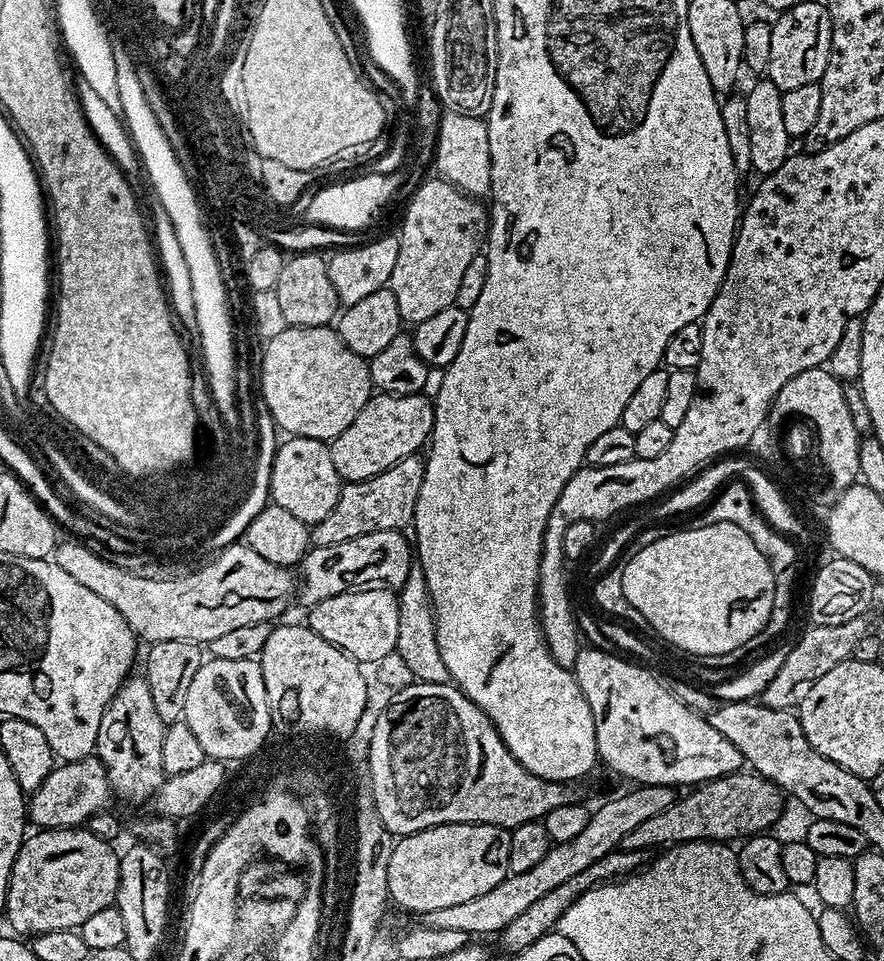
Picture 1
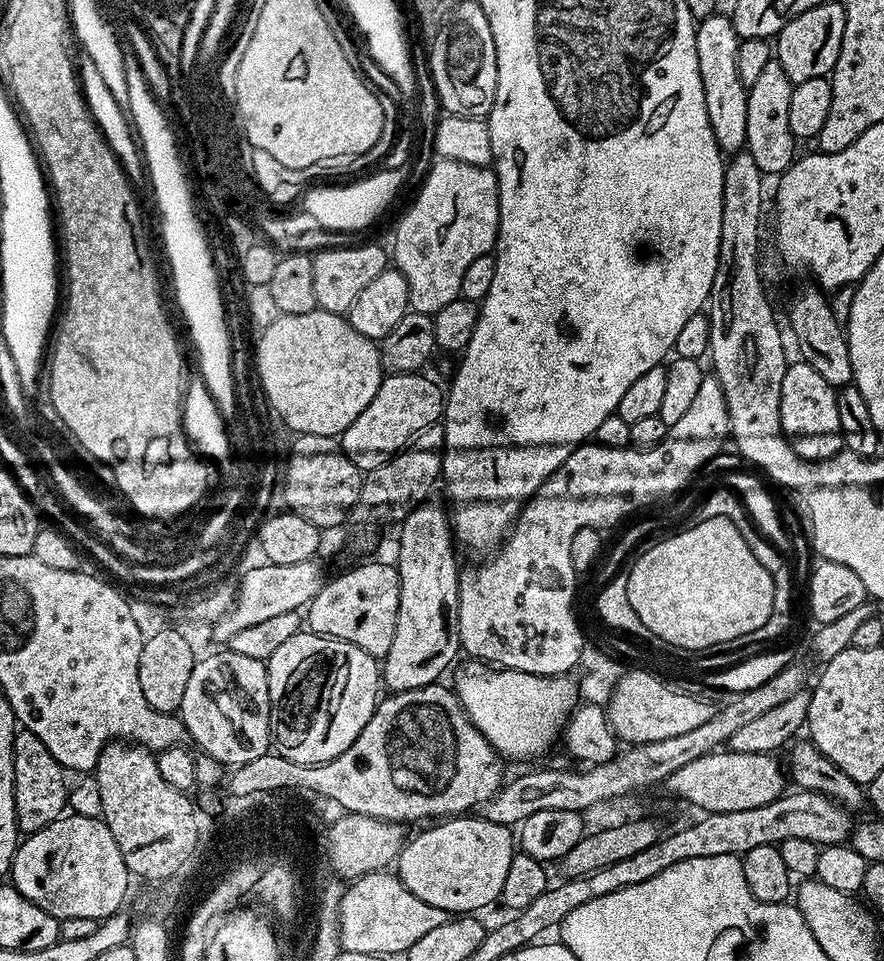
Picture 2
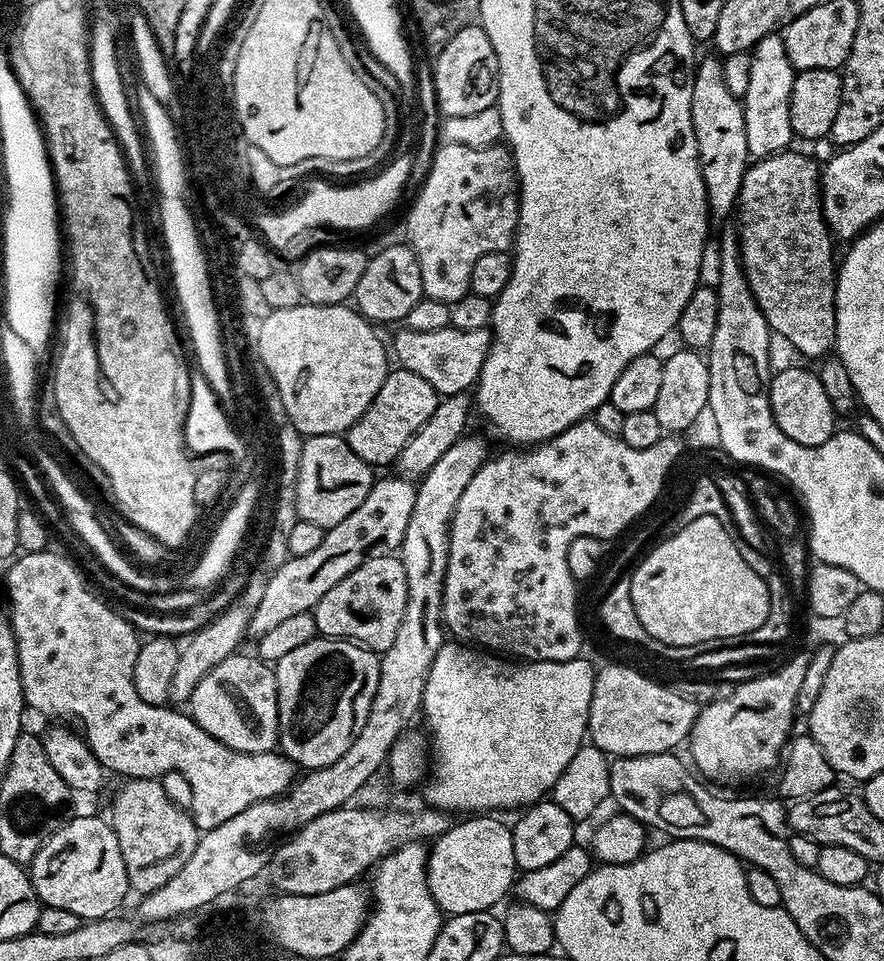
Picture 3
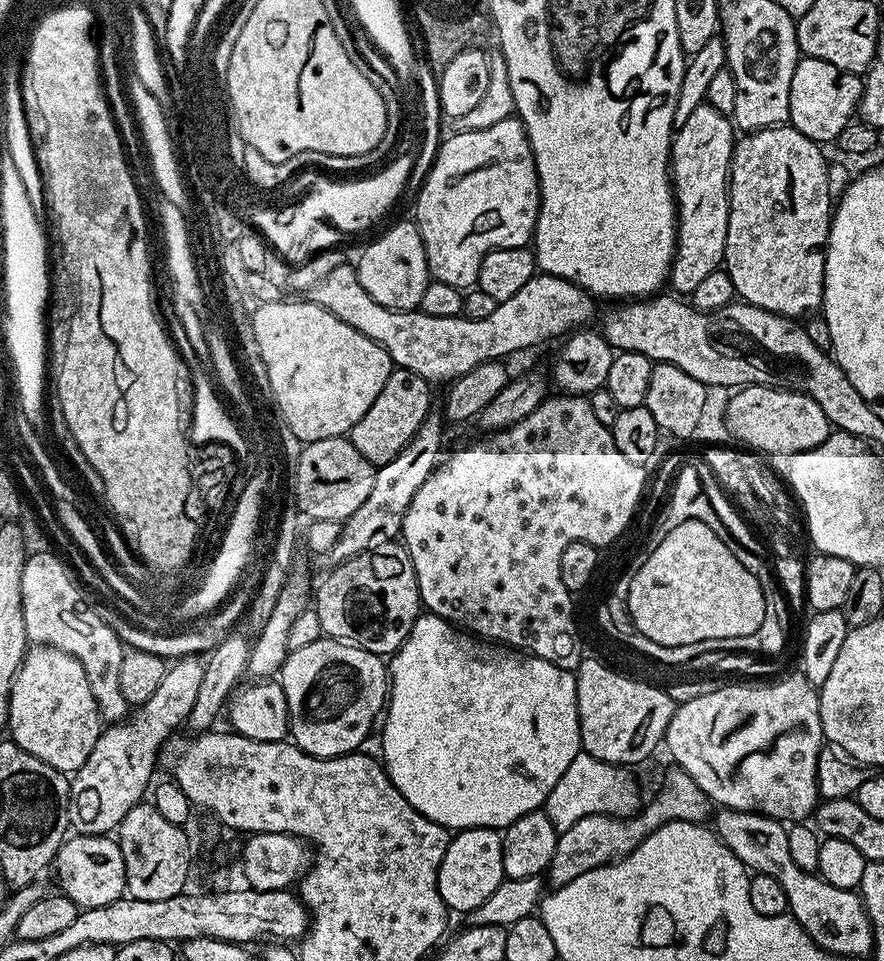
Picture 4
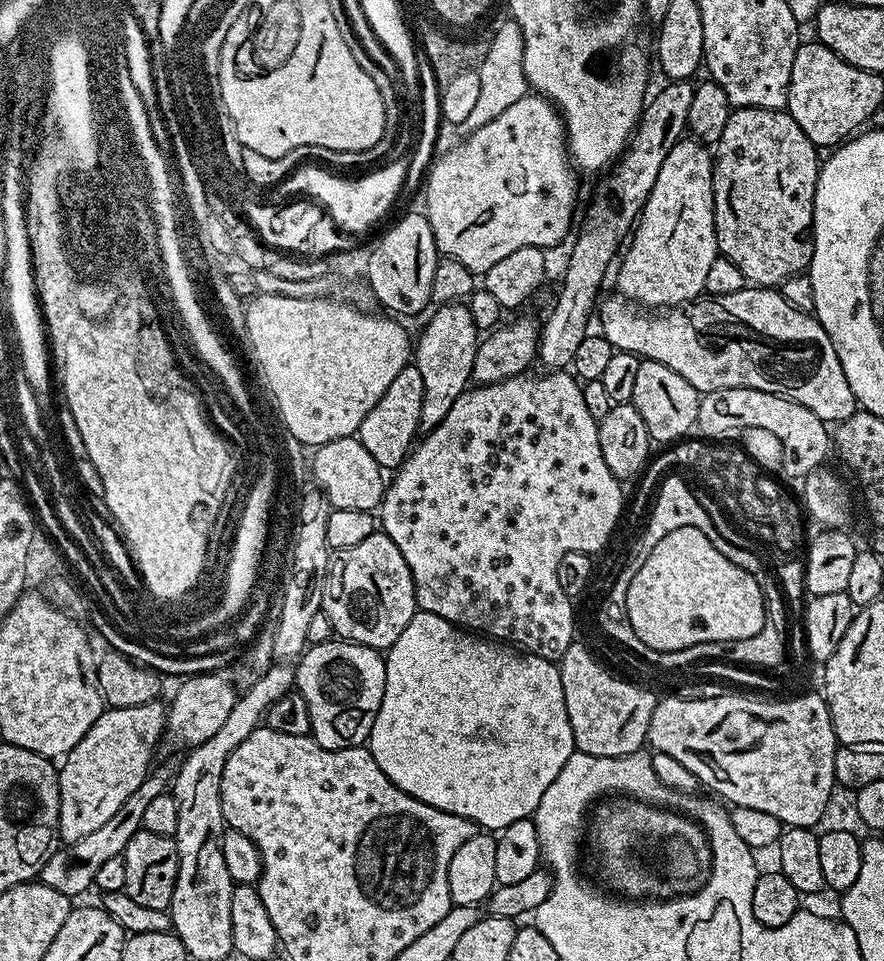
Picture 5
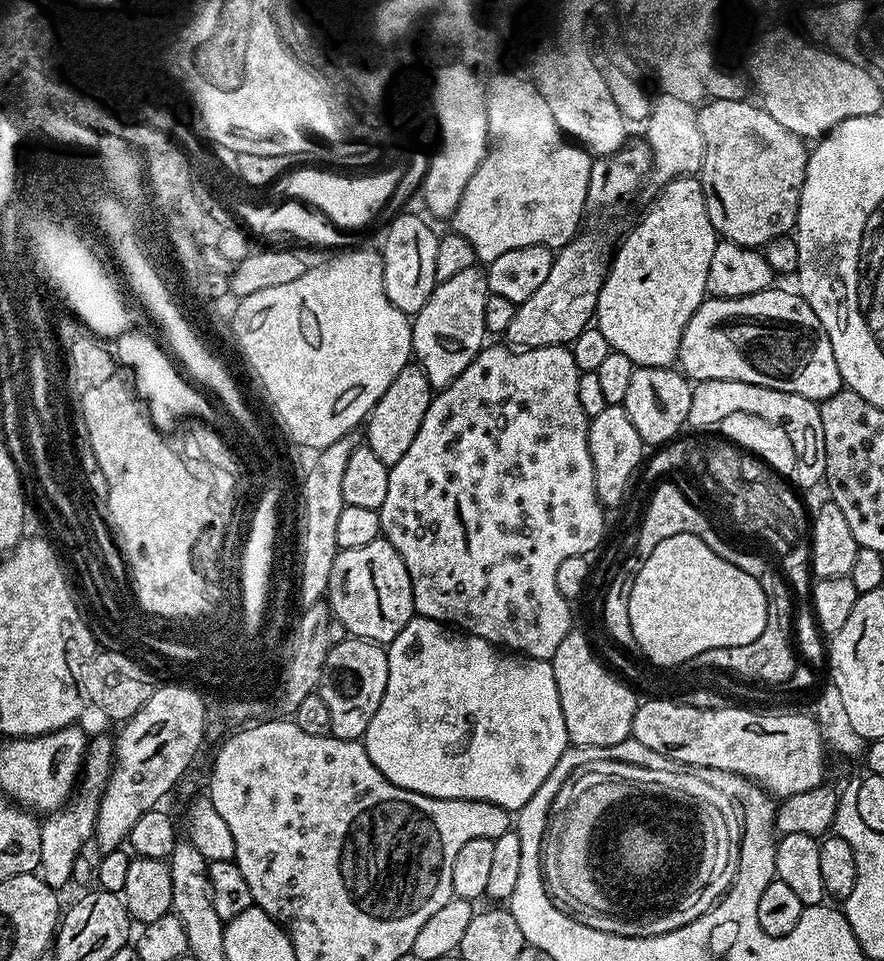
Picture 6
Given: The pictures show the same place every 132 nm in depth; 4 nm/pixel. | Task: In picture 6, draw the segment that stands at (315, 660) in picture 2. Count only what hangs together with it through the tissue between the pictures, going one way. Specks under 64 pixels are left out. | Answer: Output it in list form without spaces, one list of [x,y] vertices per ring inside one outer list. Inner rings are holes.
[[[347,638],[331,645],[326,654],[325,665],[319,684],[318,695],[330,709],[331,735],[343,740],[360,740],[370,726],[370,718],[386,694],[388,677],[388,654],[385,645],[376,644],[373,640]]]

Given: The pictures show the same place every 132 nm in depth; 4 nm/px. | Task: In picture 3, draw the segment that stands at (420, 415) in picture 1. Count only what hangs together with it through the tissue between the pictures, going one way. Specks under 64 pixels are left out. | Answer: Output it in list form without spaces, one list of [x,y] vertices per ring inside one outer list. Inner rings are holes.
[[[399,366],[393,367],[388,376],[382,382],[378,394],[366,406],[366,410],[352,423],[346,433],[346,439],[350,450],[362,458],[362,462],[379,466],[379,464],[391,465],[398,458],[402,446],[414,438],[414,434],[434,414],[434,406],[438,406],[441,397],[419,374]]]

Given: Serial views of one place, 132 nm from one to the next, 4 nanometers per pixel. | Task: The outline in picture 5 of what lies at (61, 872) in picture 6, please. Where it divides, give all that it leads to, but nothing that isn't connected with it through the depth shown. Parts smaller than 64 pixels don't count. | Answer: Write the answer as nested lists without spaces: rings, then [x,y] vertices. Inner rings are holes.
[[[153,702],[133,708],[108,708],[86,730],[82,742],[74,746],[59,765],[60,838],[64,844],[86,838],[109,818],[142,786],[153,767],[152,751],[166,732],[166,708]],[[64,764],[64,765],[63,765]]]

